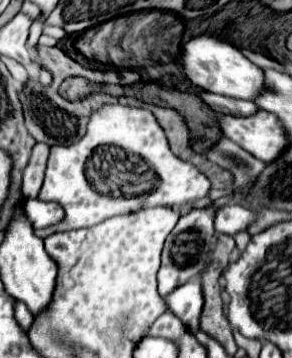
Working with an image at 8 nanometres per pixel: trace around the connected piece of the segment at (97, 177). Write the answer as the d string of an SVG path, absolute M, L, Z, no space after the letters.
M105 103L91 113L87 133L79 143L51 147L39 201L59 203L65 217L57 225L37 229L37 235L45 239L59 231L91 227L101 219L157 205L179 207L183 213L189 201L207 197L209 189L209 179L195 165L171 153L163 129L149 109Z

